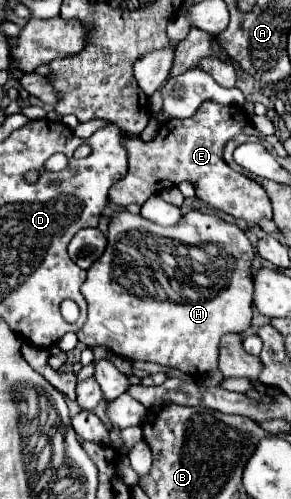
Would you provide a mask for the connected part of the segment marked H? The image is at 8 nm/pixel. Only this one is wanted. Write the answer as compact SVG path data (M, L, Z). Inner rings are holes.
M126 210L118 212L110 220L108 248L102 254L102 258L96 260L94 266L88 268L88 278L82 284L82 294L84 294L86 302L88 302L88 320L78 330L78 340L84 342L86 346L98 346L98 344L106 346L114 354L118 354L122 358L128 358L132 362L148 360L148 362L156 362L156 364L162 364L162 366L170 366L170 368L182 370L182 372L186 372L190 376L202 376L202 374L214 372L214 370L218 370L220 340L226 334L242 334L244 330L248 330L250 320L252 320L252 292L254 292L254 288L252 288L252 274L250 274L252 258L254 258L254 250L252 250L252 244L246 238L246 234L236 224L224 222L218 216L202 214L202 212L188 212L188 214L184 214L180 218L180 222L176 226L162 228L162 226L146 222L142 216L134 216L134 214L126 212Z

